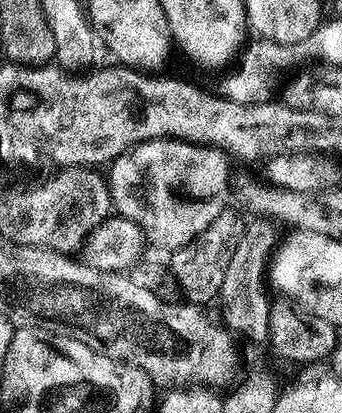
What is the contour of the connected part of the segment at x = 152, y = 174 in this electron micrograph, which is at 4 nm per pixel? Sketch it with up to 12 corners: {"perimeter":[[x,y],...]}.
{"perimeter":[[167,138],[109,165],[113,211],[151,245],[227,211],[223,149]]}

